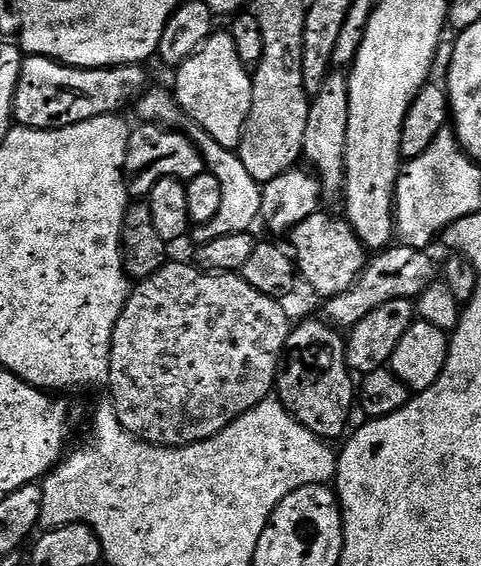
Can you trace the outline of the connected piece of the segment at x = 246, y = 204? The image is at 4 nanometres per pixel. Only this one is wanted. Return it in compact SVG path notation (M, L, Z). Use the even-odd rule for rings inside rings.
M190 124L185 127L184 133L202 153L209 174L216 176L216 180L220 180L220 208L210 222L201 223L193 231L192 238L195 238L195 243L211 242L220 236L247 233L251 229L250 225L256 220L259 221L262 212L262 186L256 180L252 180L248 168L244 168L244 160L240 160L237 152L224 148L224 144L212 140L208 132Z

